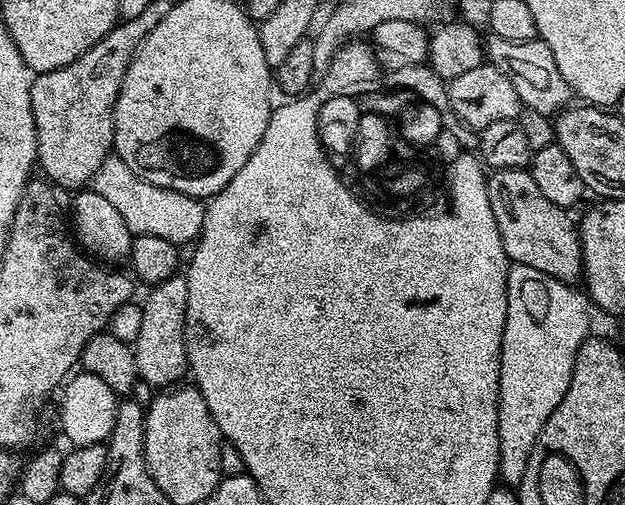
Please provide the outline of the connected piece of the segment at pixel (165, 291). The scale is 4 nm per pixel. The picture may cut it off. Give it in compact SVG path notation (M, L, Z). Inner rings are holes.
M176 276L158 282L146 291L147 299L142 299L143 315L141 332L133 344L137 372L144 383L155 388L171 388L188 377L187 365L187 305L189 304L189 284L186 277Z

